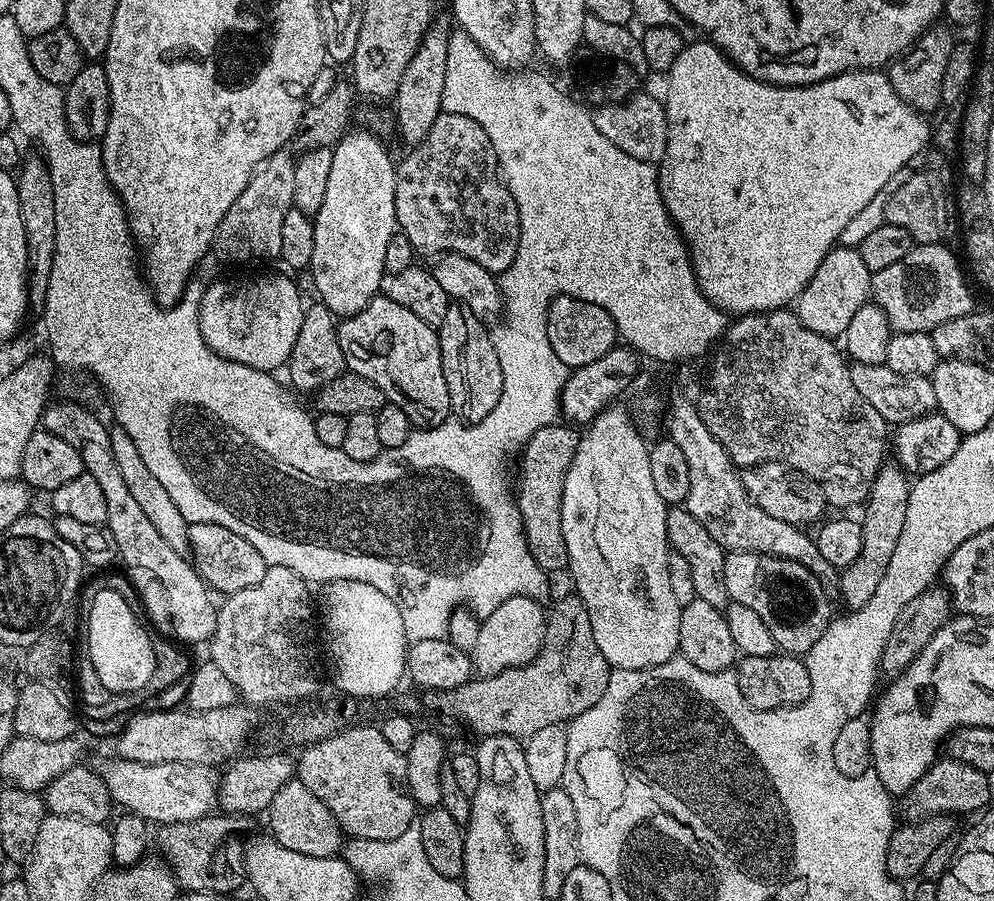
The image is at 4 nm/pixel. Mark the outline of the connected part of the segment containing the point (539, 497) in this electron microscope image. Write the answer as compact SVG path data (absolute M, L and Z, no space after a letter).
M564 422L542 426L524 443L524 473L520 476L520 492L516 496L516 507L524 519L524 533L530 554L542 566L545 572L555 574L564 572L568 566L566 538L562 538L562 490L570 462L578 450L580 436L575 427Z

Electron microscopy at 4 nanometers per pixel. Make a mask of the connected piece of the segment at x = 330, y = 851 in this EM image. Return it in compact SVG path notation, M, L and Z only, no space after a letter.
M299 778L288 780L286 786L278 794L274 794L274 802L266 813L266 819L272 823L272 839L277 844L286 846L286 850L295 850L297 854L310 854L314 858L335 856L341 851L346 840L346 833L332 811L322 806L322 802L318 802L318 798L314 798L314 794L306 790Z

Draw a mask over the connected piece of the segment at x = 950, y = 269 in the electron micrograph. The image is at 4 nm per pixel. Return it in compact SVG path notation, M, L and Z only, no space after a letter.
M944 242L939 244L916 244L898 262L891 263L884 270L872 273L871 299L886 314L888 327L892 329L893 333L926 332L930 334L935 328L942 326L942 322L973 311L972 292L968 289L969 277L966 272L966 277L964 277L964 272L960 269L961 257L959 255L956 257L946 245L947 243Z

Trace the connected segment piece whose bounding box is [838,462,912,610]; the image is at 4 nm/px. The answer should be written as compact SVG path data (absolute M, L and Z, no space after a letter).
M885 462L880 465L862 508L862 550L858 558L854 558L854 562L843 568L838 576L838 589L840 588L840 596L844 599L845 609L855 610L866 606L866 602L870 602L871 596L874 595L874 590L878 590L878 585L886 574L886 565L894 555L894 546L898 546L902 526L906 523L906 506L910 502L911 489L909 473L899 464Z

